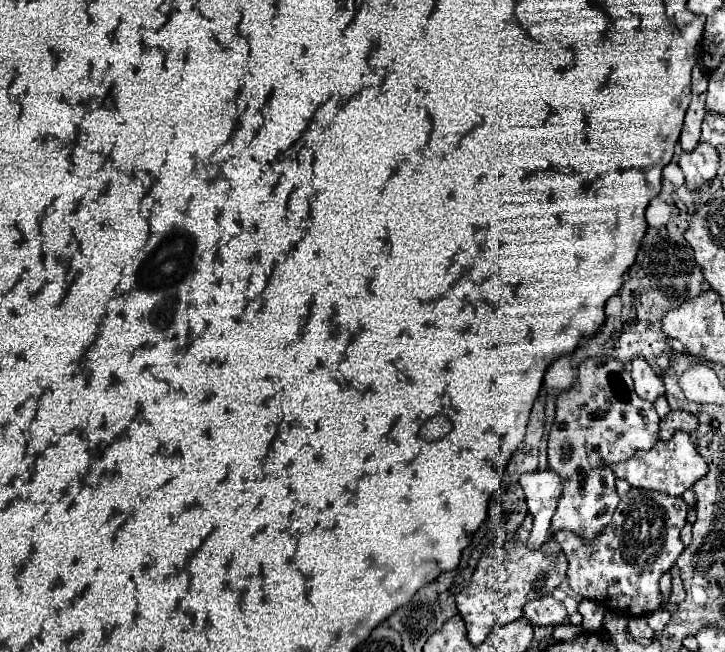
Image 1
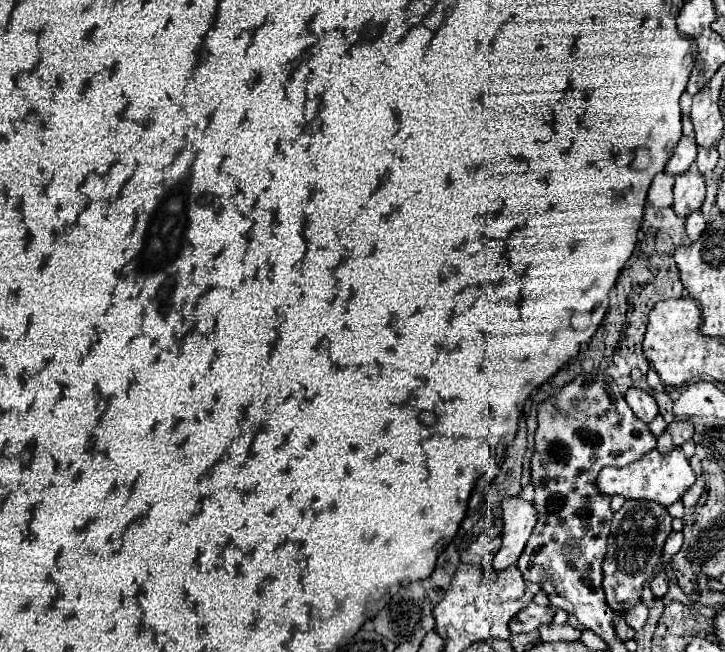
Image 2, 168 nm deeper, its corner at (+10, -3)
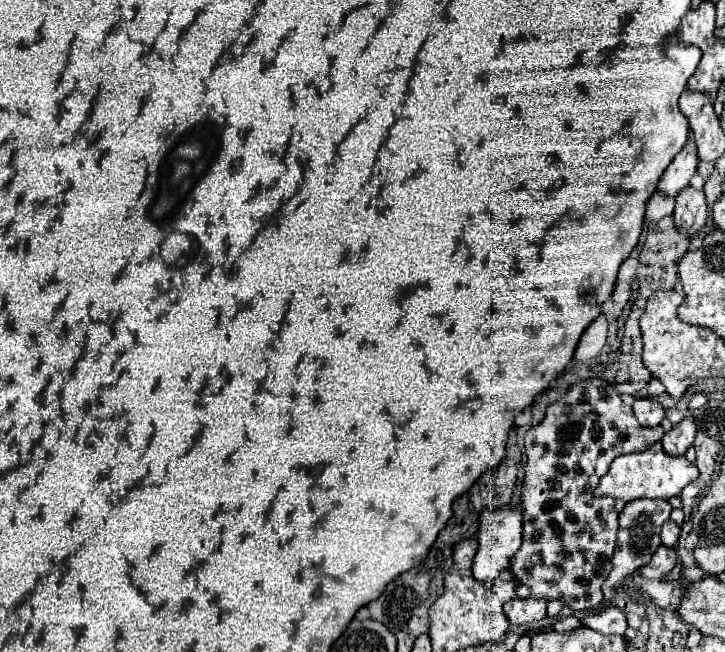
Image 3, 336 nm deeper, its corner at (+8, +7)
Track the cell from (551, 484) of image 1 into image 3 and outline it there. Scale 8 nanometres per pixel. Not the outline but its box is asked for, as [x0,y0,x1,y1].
[472,507,522,581]

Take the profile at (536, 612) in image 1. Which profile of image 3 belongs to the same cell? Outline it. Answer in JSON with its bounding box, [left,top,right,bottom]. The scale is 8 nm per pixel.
[504,597,548,625]

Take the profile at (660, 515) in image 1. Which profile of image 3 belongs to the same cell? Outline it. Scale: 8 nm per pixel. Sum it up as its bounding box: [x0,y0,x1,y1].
[602,499,672,603]

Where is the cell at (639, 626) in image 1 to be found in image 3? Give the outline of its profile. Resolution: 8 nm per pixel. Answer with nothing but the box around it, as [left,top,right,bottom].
[582,607,628,635]

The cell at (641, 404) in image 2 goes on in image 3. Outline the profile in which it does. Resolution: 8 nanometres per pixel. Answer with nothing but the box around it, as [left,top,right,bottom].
[632,397,664,427]

